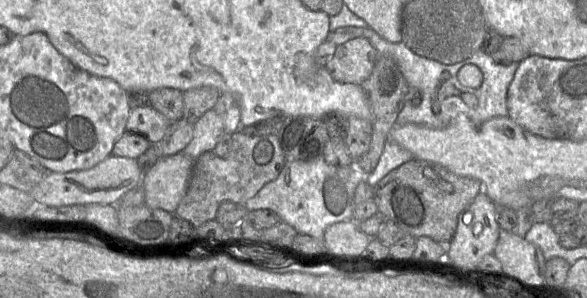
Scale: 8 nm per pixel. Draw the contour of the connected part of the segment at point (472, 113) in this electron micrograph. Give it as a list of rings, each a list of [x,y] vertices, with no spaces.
[[[366,29],[365,35],[378,56],[389,56],[398,64],[409,87],[406,103],[400,109],[395,124],[442,129],[451,125],[459,114],[465,114],[473,123],[508,116],[508,88],[519,63],[497,64],[489,54],[479,49],[464,61],[447,65],[416,55],[402,41],[391,43],[369,29]]]

